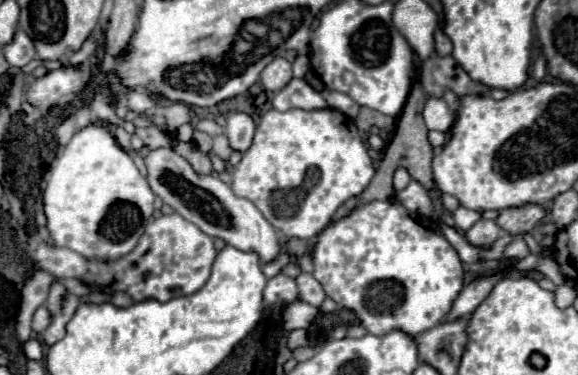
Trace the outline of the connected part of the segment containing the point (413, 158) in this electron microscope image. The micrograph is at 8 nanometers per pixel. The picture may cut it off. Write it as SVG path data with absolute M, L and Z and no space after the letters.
M419 82L413 84L413 90L407 98L407 104L399 116L399 126L397 126L397 134L393 138L393 142L389 144L379 168L377 168L377 174L375 178L371 180L371 184L365 188L363 194L347 200L337 212L335 212L335 218L341 218L341 216L347 216L355 206L361 206L365 202L371 202L371 200L385 200L385 198L391 198L393 196L393 184L391 184L391 178L395 174L397 168L405 168L409 172L409 176L413 180L417 180L425 190L433 190L435 188L435 182L433 182L433 168L431 168L431 160L433 160L433 146L429 144L427 140L427 126L423 122L423 108L425 108L425 100L427 100L427 94L423 94L423 88L419 86Z

